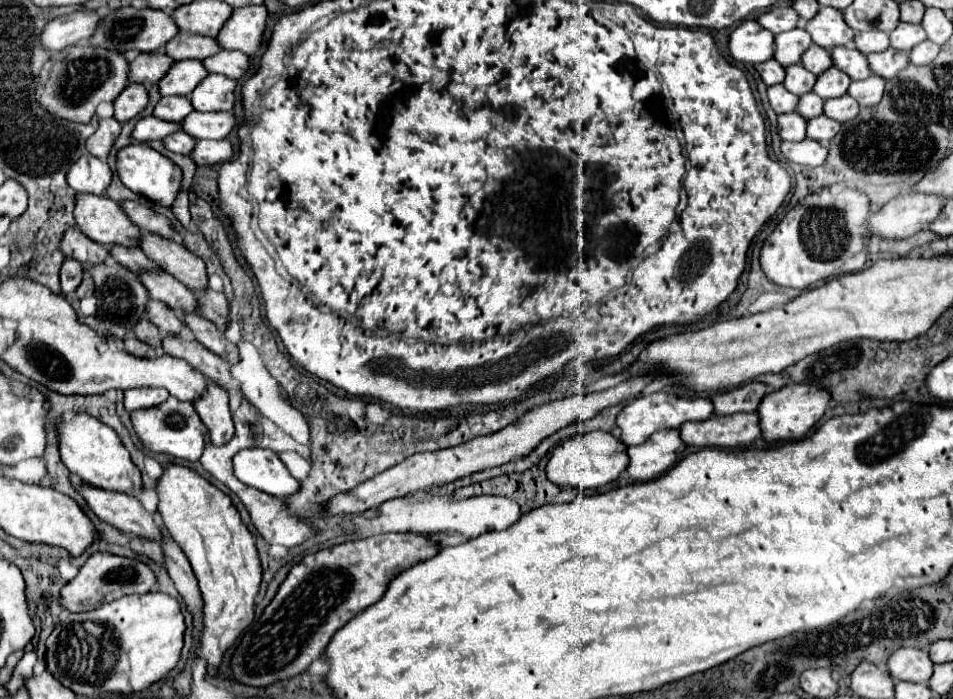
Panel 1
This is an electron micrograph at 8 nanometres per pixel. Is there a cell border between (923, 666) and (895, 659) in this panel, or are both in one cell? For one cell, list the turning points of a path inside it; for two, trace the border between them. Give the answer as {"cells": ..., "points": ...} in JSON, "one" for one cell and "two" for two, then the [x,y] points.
{"cells":"one","points":[[910,655]]}

